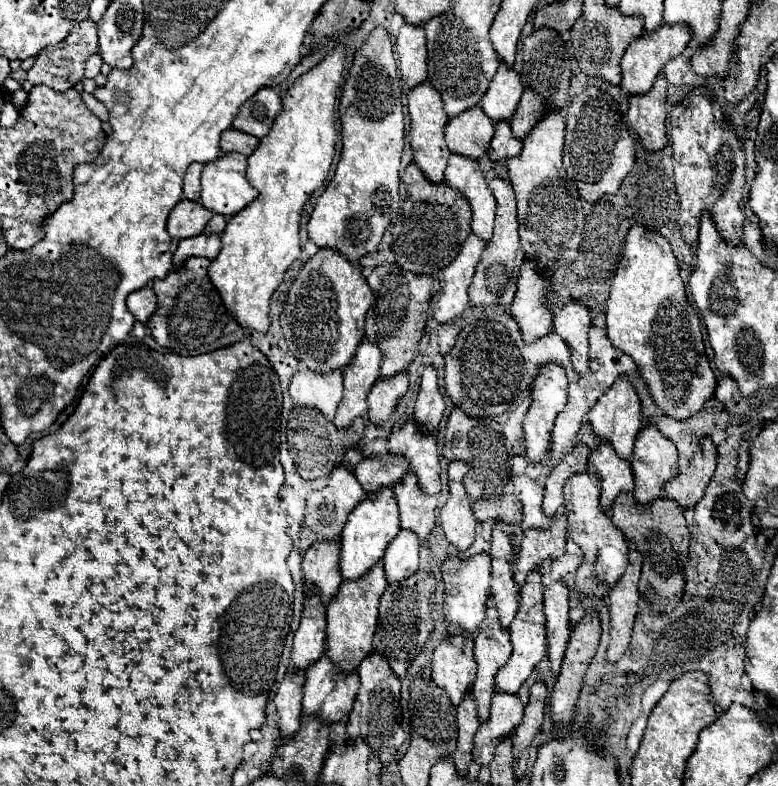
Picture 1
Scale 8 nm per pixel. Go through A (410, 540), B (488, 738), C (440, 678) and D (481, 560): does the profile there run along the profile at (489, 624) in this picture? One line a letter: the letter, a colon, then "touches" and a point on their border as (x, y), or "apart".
A: apart
B: touches (489, 708)
C: touches (474, 661)
D: touches (484, 613)

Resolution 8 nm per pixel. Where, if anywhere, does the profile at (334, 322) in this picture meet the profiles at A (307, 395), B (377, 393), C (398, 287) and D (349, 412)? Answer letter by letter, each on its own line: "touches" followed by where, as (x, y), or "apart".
A: touches (324, 372)
B: apart
C: touches (370, 304)
D: touches (354, 353)

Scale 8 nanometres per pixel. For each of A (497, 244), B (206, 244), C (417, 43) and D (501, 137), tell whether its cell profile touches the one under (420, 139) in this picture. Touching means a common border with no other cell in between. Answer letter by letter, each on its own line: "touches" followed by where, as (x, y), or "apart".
A: apart
B: apart
C: touches (418, 84)
D: apart

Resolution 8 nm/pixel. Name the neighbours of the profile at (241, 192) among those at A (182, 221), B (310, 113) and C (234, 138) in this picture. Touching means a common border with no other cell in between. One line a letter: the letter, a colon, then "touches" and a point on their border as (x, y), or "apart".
A: touches (205, 207)
B: touches (252, 185)
C: touches (235, 152)

